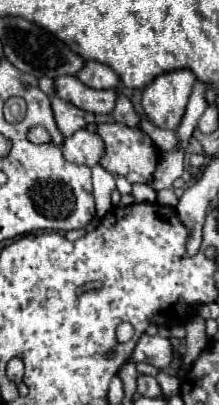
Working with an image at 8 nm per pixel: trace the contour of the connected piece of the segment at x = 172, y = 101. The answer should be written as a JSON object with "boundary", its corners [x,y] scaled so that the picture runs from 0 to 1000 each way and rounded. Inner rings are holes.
{"boundary":[[[858,168],[731,183],[648,227],[648,267],[667,286],[721,316],[804,321],[831,296],[831,277],[849,272],[868,217],[886,217],[886,198],[895,188]]]}

